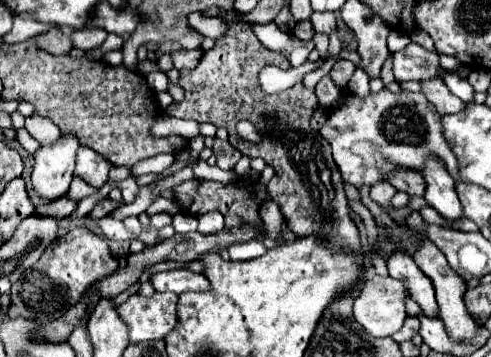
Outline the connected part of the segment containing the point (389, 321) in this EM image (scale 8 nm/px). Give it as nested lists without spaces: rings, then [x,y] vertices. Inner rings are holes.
[[[374,275],[372,279],[366,281],[362,293],[354,301],[354,317],[370,335],[374,335],[374,337],[390,337],[402,327],[404,319],[408,317],[406,315],[406,305],[404,305],[406,297],[408,297],[408,291],[398,279]]]

